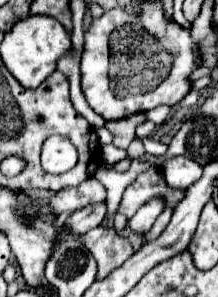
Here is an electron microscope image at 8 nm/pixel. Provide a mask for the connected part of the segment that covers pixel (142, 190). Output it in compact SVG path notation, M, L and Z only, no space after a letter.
M150 166L146 172L138 174L136 180L124 190L120 202L120 214L132 218L140 206L150 202L152 198L164 198L164 206L172 208L176 202L184 198L184 190L168 188L162 172L156 166Z

